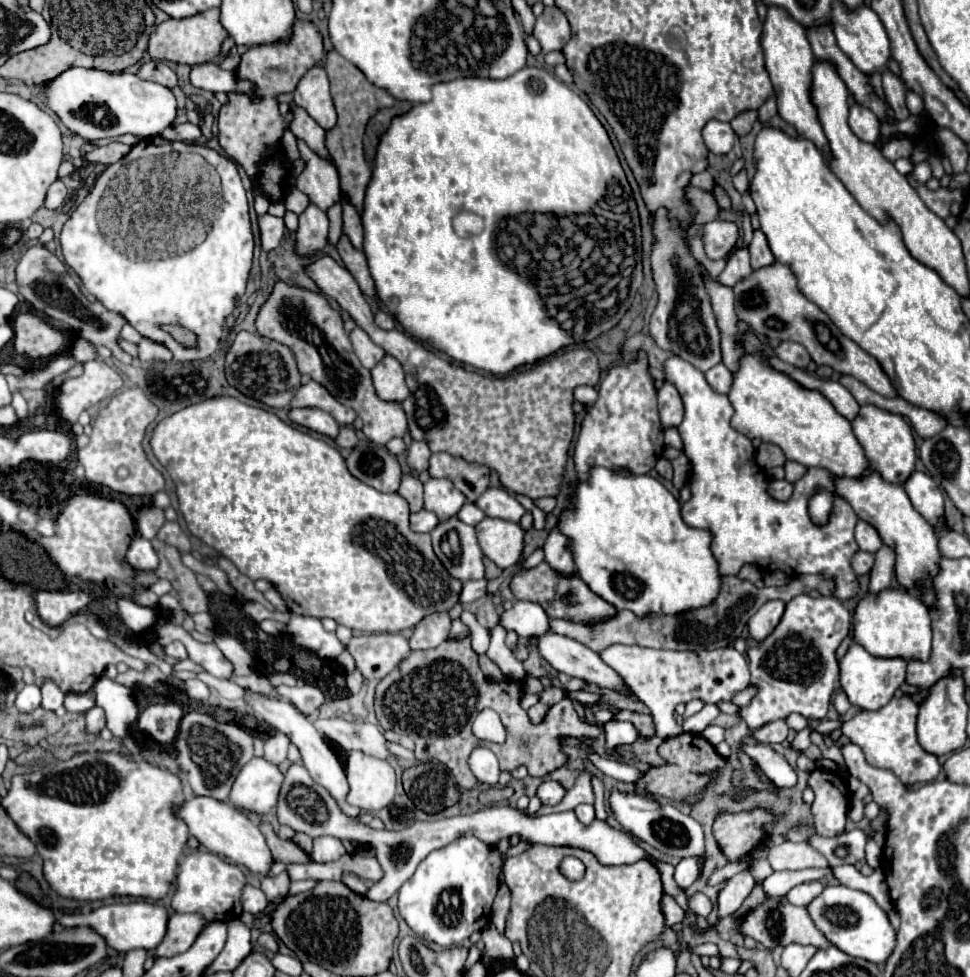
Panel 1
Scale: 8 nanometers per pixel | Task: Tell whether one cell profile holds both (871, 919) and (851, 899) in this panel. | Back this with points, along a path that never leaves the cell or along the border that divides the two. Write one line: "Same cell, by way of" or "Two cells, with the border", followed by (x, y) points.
Same cell, by way of (865, 906)

